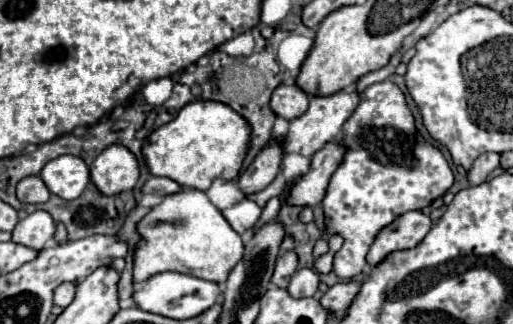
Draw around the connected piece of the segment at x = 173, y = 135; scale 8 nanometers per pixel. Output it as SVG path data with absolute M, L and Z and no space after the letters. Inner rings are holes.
M213 100L185 104L179 114L157 128L143 144L143 156L151 174L167 176L187 188L207 190L215 178L233 180L239 176L251 140L249 122L231 106Z

